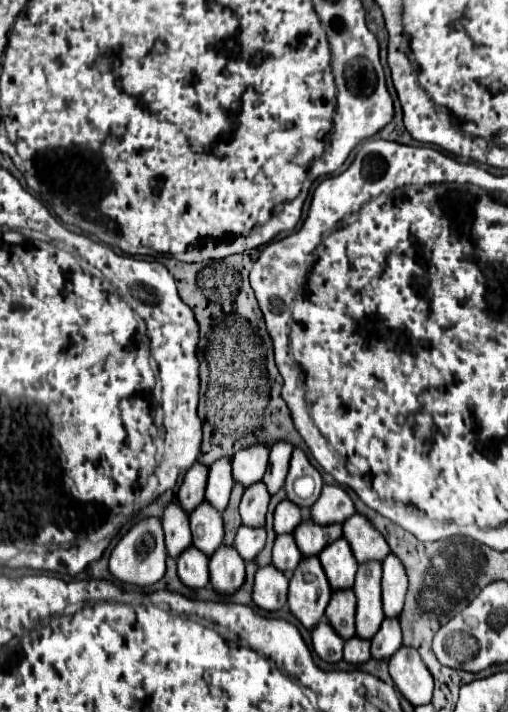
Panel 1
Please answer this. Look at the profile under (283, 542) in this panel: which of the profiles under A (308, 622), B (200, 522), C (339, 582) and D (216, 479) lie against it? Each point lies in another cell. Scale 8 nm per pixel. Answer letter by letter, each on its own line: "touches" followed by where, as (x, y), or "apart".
A: touches (296, 567)
B: apart
C: apart
D: apart

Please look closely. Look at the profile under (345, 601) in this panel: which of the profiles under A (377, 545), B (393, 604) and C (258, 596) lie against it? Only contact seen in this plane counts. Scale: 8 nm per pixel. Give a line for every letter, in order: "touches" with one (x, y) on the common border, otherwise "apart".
A: apart
B: apart
C: apart

